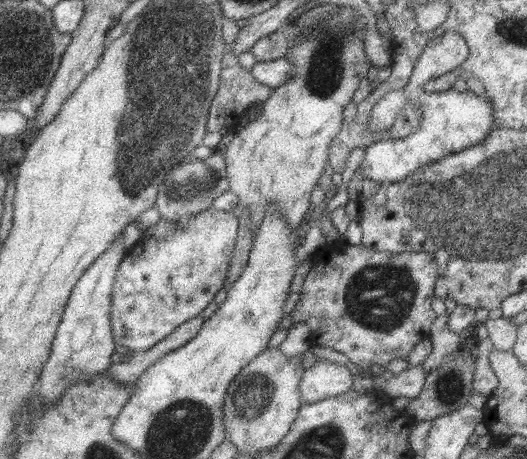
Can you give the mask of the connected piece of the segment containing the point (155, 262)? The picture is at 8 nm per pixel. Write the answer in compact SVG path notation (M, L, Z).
M207 207L179 219L176 224L177 228L170 235L142 236L136 248L121 260L115 274L110 296L109 326L116 346L127 348L129 354L151 348L183 322L198 316L213 300L214 294L223 287L229 258L236 242L238 217L232 211Z

